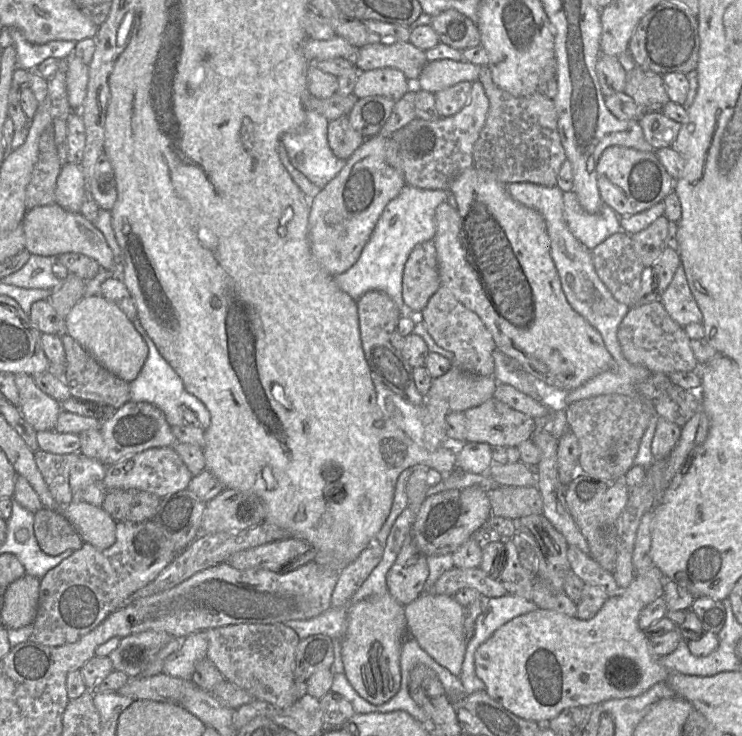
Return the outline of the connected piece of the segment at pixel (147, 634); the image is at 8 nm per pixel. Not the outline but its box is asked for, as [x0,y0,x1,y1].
[108,630,172,678]

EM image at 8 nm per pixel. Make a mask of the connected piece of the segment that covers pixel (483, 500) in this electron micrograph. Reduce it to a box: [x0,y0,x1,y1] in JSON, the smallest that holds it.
[411,485,491,557]

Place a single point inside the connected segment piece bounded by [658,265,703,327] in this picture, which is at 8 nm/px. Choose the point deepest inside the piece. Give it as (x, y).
(678, 300)

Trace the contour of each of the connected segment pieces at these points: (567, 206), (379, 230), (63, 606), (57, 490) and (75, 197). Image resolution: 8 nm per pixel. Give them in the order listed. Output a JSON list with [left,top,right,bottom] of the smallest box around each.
[[563,191,622,250],[333,185,448,317],[30,521,178,646],[34,449,78,511],[55,163,86,212]]

